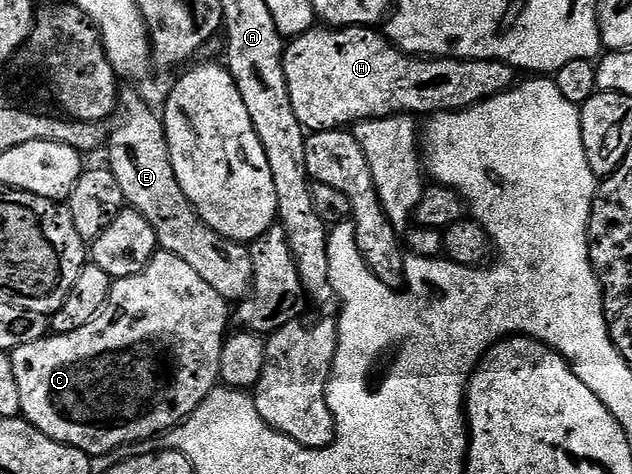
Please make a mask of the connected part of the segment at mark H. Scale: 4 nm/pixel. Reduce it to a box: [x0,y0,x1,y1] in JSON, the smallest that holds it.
[284,24,517,131]

